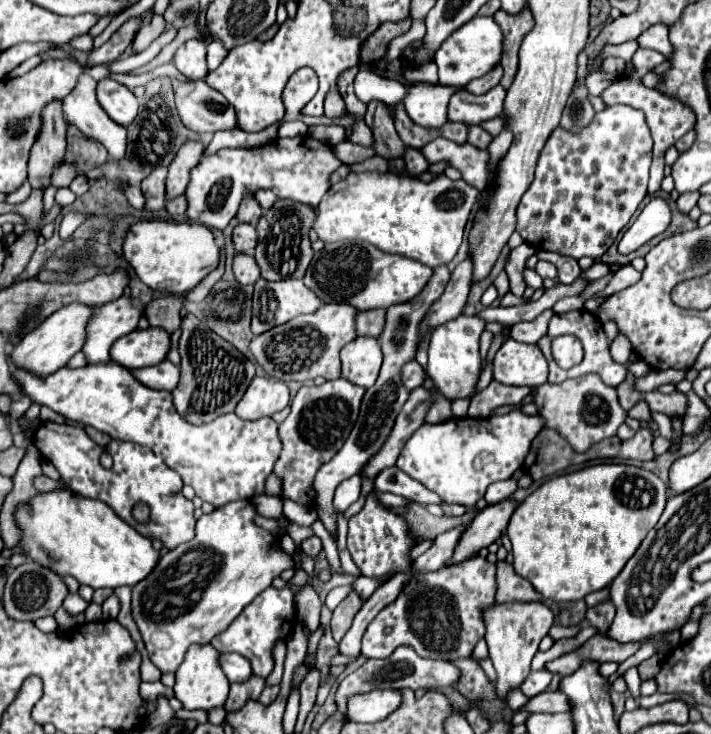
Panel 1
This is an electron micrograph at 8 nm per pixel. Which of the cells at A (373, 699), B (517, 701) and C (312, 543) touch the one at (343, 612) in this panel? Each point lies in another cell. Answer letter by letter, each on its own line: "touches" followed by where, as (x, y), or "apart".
A: apart
B: apart
C: apart

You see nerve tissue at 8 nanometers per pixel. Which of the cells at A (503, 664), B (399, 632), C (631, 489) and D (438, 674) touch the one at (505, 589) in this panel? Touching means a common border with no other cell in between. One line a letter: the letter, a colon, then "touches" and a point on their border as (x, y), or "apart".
A: touches (530, 602)
B: touches (496, 583)
C: touches (532, 585)
D: apart

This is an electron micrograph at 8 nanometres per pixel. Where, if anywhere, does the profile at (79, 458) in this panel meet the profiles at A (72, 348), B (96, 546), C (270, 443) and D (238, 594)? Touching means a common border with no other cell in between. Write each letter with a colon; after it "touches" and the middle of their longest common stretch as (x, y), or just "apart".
A: apart
B: touches (111, 510)
C: touches (155, 454)
D: touches (186, 541)

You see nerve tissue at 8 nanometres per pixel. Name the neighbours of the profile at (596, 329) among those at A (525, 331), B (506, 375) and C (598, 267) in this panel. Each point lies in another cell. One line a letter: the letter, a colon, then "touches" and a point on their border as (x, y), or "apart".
A: touches (547, 329)
B: touches (546, 361)
C: apart

